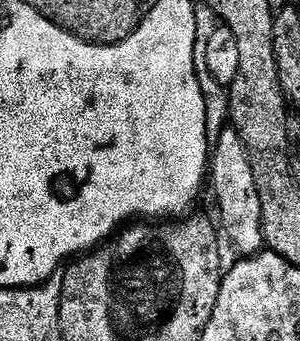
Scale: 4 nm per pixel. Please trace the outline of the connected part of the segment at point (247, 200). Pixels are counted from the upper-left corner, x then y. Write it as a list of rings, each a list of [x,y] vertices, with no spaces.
[[[228,125],[215,136],[210,147],[210,191],[216,194],[216,207],[220,210],[219,226],[225,240],[232,242],[232,247],[241,256],[257,255],[265,250],[262,237],[262,201],[258,201],[258,185],[254,185],[254,169],[250,169],[250,157],[246,153],[246,145],[242,145],[242,137],[238,137],[235,127]]]

